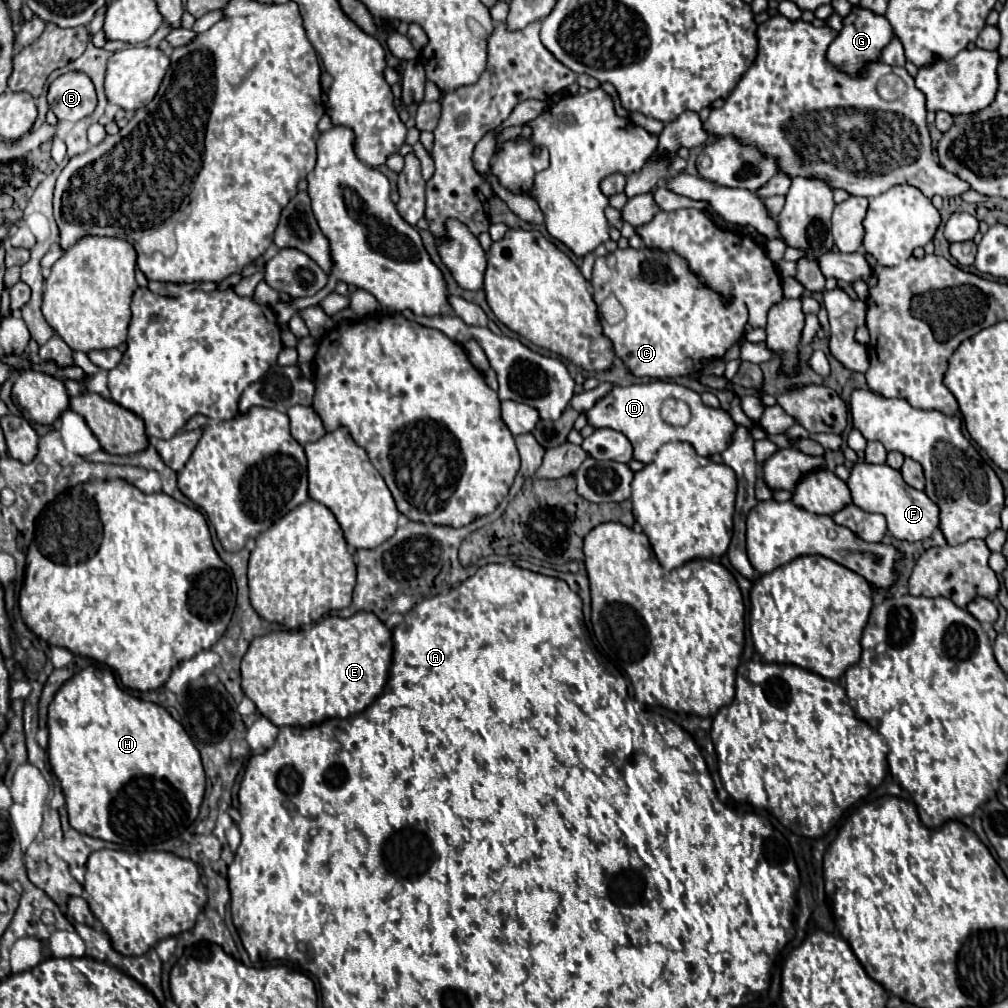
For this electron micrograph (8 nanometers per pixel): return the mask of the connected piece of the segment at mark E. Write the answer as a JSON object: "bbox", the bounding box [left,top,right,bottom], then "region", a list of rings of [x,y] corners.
{"bbox":[242,611,392,727],"region":[[[356,611],[352,617],[324,617],[306,631],[274,631],[256,637],[242,659],[242,689],[260,713],[278,727],[310,727],[332,717],[350,717],[364,711],[384,689],[392,663],[392,633],[370,611]]]}

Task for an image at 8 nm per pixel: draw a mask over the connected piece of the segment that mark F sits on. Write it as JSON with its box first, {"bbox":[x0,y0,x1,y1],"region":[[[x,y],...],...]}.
{"bbox":[846,463,938,541],"region":[[[856,463],[846,481],[850,489],[852,503],[868,513],[880,513],[886,517],[888,533],[896,539],[904,541],[922,541],[938,529],[938,507],[926,497],[924,491],[918,491],[902,479],[900,471],[890,465],[872,465],[872,463]]]}

